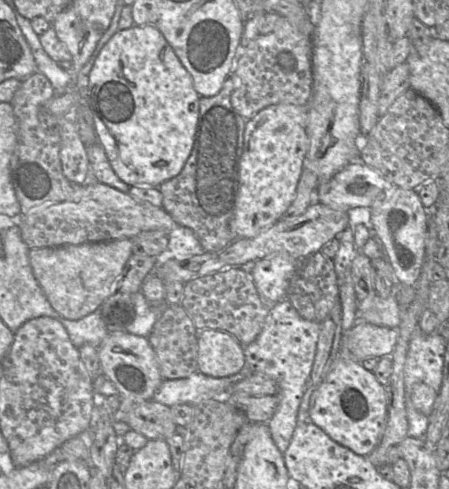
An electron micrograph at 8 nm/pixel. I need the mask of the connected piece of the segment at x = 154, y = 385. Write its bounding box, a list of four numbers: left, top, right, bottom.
[98,331,163,422]

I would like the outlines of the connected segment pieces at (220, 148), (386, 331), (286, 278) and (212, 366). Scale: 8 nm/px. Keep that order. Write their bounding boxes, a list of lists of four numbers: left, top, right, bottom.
[[159,75,247,252],[342,320,398,361],[251,253,299,306],[198,330,246,377]]

